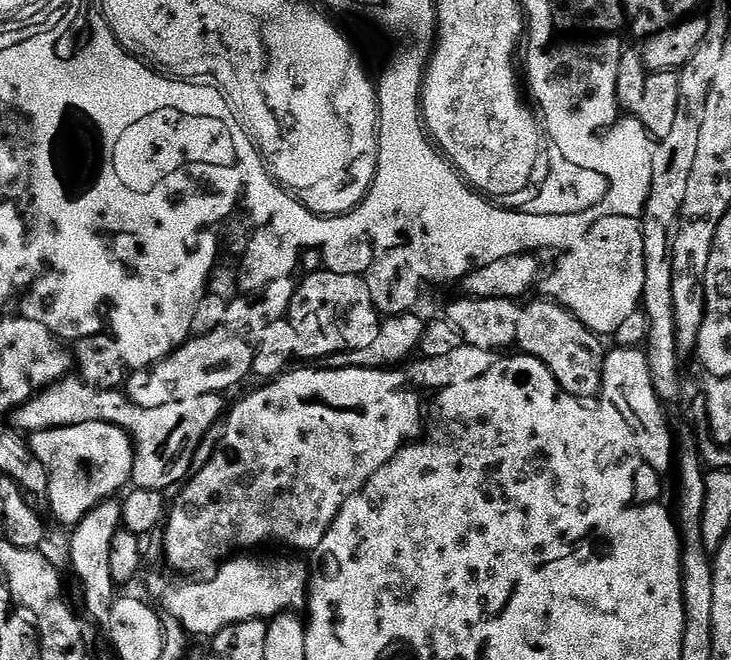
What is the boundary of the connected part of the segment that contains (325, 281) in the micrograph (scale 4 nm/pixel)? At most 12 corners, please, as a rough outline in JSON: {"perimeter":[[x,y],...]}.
{"perimeter":[[365,277],[295,285],[287,323],[298,352],[373,344],[382,316]]}

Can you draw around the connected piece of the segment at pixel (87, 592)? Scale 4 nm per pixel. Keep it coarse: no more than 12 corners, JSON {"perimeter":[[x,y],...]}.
{"perimeter":[[103,500],[71,529],[68,560],[84,608],[107,626],[118,598],[110,546],[121,501]]}

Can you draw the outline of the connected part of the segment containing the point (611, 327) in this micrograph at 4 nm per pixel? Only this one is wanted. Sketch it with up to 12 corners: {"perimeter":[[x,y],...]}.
{"perimeter":[[634,216],[586,227],[543,295],[601,338],[643,298]]}

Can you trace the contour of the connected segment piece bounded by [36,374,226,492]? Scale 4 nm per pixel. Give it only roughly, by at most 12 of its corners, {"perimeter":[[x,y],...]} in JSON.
{"perimeter":[[69,374],[36,432],[106,422],[136,450],[131,483],[164,492],[225,415],[219,394],[154,409]]}

